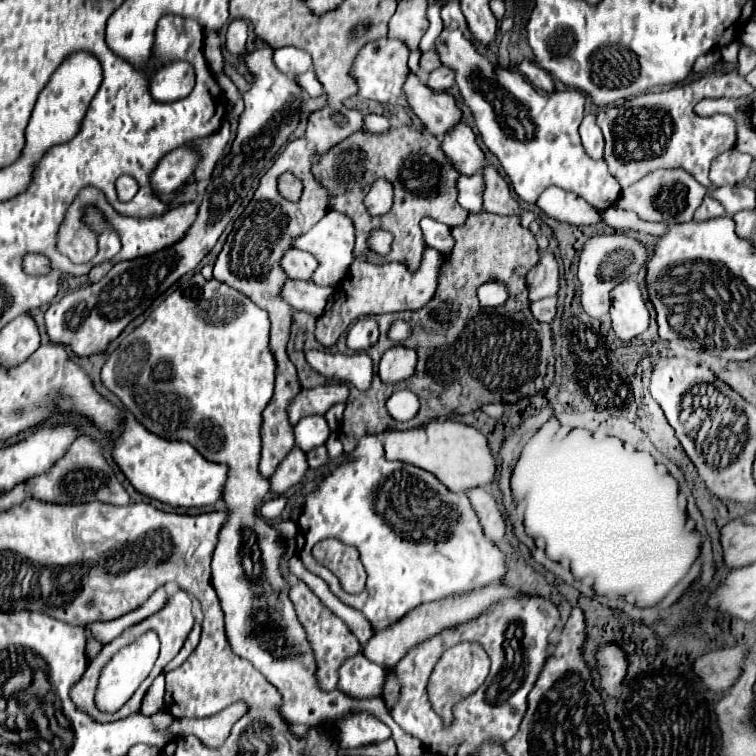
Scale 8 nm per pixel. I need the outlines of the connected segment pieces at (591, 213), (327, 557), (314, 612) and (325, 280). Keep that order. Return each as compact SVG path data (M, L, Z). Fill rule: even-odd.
M548 187L538 203L536 203L548 217L560 221L560 223L570 223L570 225L596 225L600 219L600 213L582 201L582 197L564 191L560 187Z
M328 538L314 545L313 556L317 562L338 577L342 587L348 588L348 592L360 593L364 589L366 571L354 547L337 539Z
M286 540L285 552L281 560L281 572L286 579L286 583L290 585L290 601L294 603L294 609L296 610L298 619L304 627L310 645L312 645L312 651L314 651L314 657L318 661L318 677L316 677L316 683L319 688L325 691L332 691L337 689L338 684L338 667L352 655L356 655L360 651L360 643L356 641L356 637L350 633L350 629L332 613L328 611L320 601L318 597L312 593L309 587L296 575L292 575L287 567L289 558L295 555L295 549L290 540Z
M334 211L326 213L326 217L318 225L314 225L302 237L294 237L294 241L292 241L292 249L308 251L318 261L318 269L310 281L314 281L316 285L322 285L322 287L326 287L326 285L334 287L346 275L346 271L348 271L346 267L352 263L352 247L354 247L352 221L346 219L346 215L334 213Z

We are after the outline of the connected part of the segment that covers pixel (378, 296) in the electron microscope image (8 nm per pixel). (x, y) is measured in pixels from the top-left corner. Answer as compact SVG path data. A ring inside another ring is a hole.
M430 247L422 255L422 265L414 273L410 273L410 269L406 269L406 265L402 265L400 261L392 261L392 263L384 263L384 265L372 265L372 263L366 263L362 259L356 259L350 265L348 275L342 279L342 283L338 285L336 295L334 295L336 297L334 303L338 305L340 315L323 316L323 322L317 322L316 325L316 339L322 345L330 347L338 341L341 334L348 330L352 321L358 317L420 309L434 295L440 261L442 261L442 253L438 253L436 249L430 249Z

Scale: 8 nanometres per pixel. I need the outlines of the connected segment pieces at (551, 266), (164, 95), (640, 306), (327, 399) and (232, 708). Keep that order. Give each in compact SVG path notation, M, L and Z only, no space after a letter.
M526 211L520 217L522 217L522 225L524 227L532 227L536 243L538 243L538 249L542 253L538 265L534 265L534 269L530 269L530 275L528 275L530 301L538 301L542 297L550 297L550 295L558 293L558 263L556 263L554 255L546 251L548 239L540 233L540 227L536 225L534 213Z
M174 61L154 73L150 93L156 101L184 99L194 87L194 69L184 61Z
M622 281L612 289L610 297L612 297L610 305L612 329L620 341L628 343L648 329L650 311L642 299L636 281Z
M320 385L314 389L302 389L288 405L288 419L296 425L306 415L324 415L336 403L346 403L350 389L346 385Z
M238 701L222 709L220 713L201 719L174 719L170 731L174 735L196 735L210 748L220 747L230 735L234 721L246 715L248 705Z

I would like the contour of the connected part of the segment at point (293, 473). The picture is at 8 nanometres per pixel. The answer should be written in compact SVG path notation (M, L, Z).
M294 447L286 455L286 461L282 461L282 465L278 465L274 475L268 479L270 481L270 493L282 495L284 491L288 491L292 485L296 485L304 477L306 469L308 469L308 463L306 463L304 451Z

